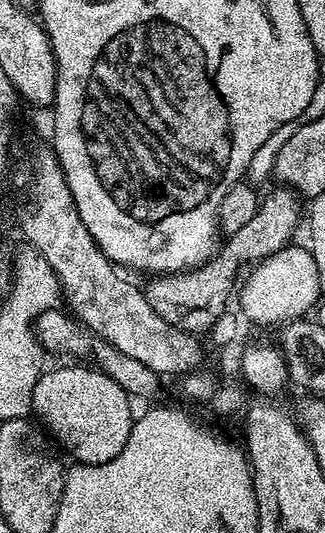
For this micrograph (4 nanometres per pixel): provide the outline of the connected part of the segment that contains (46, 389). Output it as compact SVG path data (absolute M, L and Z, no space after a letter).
M81 364L44 371L32 394L32 415L58 444L63 444L78 463L109 462L123 450L135 419L130 396L99 369Z

